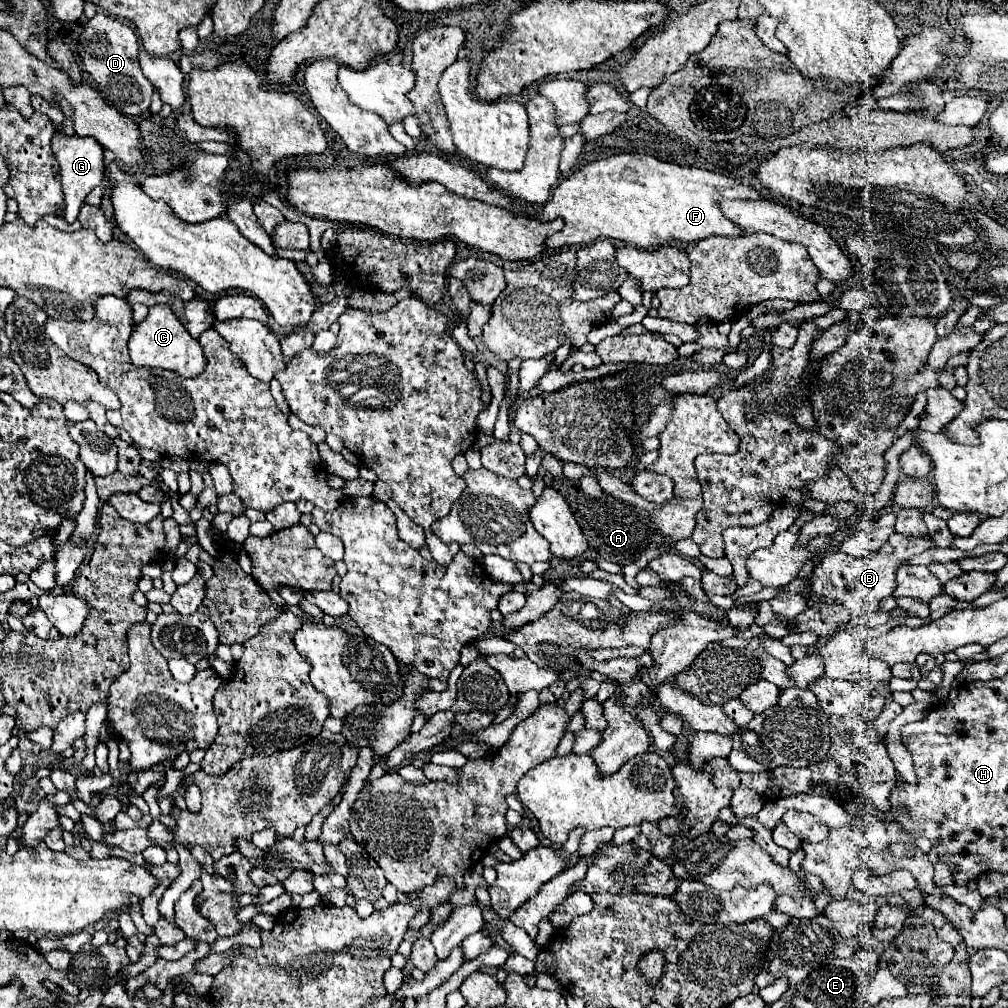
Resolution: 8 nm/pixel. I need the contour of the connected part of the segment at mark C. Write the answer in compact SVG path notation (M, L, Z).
M157 304L149 308L147 318L137 324L131 340L129 340L129 356L135 366L153 366L153 368L169 368L185 378L197 376L203 372L207 358L197 338L193 338L177 314L167 304Z

